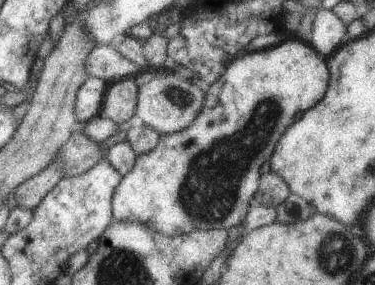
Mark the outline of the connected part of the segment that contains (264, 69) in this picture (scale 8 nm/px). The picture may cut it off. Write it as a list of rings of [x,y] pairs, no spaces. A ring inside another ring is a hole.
[[[299,39],[283,40],[268,48],[256,50],[253,53],[244,51],[241,55],[229,62],[225,73],[213,84],[206,93],[203,109],[198,113],[197,119],[184,130],[174,134],[162,134],[157,147],[149,153],[137,156],[133,169],[122,176],[116,187],[112,199],[112,214],[115,220],[122,222],[137,222],[148,225],[151,230],[173,237],[185,235],[195,230],[228,230],[242,225],[249,205],[254,203],[254,195],[260,186],[261,165],[273,155],[276,145],[285,130],[294,122],[301,119],[309,108],[312,108],[322,97],[325,97],[330,80],[330,71],[327,58],[319,53],[310,43]]]

